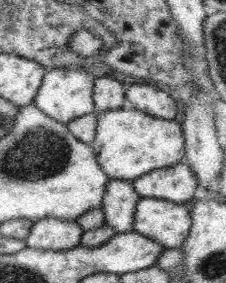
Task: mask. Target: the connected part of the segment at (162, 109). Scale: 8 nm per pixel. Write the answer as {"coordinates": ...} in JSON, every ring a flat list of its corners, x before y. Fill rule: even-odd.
{"coordinates":[[147,83,131,85,125,91,125,97,127,105,139,111,161,119,175,120,178,105,168,94,167,88,157,85,155,89,155,87,149,87]]}

